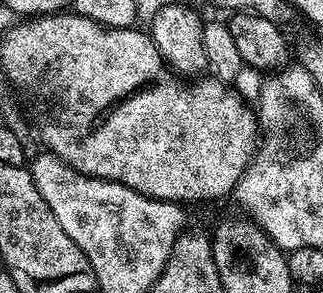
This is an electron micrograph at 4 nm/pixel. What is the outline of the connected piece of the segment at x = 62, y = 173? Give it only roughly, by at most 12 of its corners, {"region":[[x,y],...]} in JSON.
{"region":[[48,150],[32,181],[83,253],[136,247],[140,192],[80,173]]}

